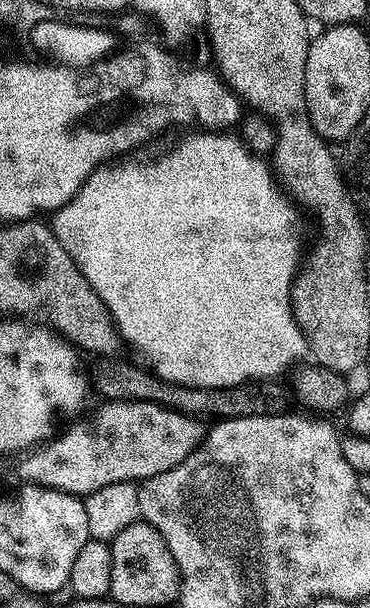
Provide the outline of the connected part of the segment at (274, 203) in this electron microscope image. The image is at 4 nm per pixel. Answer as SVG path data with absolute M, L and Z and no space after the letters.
M192 132L189 134L192 135L190 135L189 138L182 139L173 150L168 150L165 154L160 154L157 158L150 159L149 162L128 162L132 160L120 160L115 164L105 164L101 166L100 169L95 170L92 175L84 181L80 191L77 192L62 209L55 211L55 213L51 215L51 230L56 234L62 247L70 254L74 260L74 264L82 272L82 276L86 276L90 288L94 288L94 292L104 301L107 317L112 319L112 325L116 327L116 333L120 335L121 339L123 339L127 345L129 342L129 344L145 358L143 361L146 363L147 369L158 375L162 380L173 382L179 386L193 386L194 388L230 388L231 386L242 384L243 382L263 382L265 380L279 379L281 376L284 376L280 374L286 373L288 369L291 371L297 364L303 363L305 361L305 359L303 360L304 354L306 358L310 350L308 340L303 330L300 329L299 323L296 322L296 316L292 311L292 285L296 281L298 271L302 266L302 254L300 258L300 218L296 215L295 208L292 207L293 199L282 189L273 167L269 165L269 163L267 166L267 164L264 163L265 159L255 150L252 150L247 142L241 140L239 137L236 137L237 139L231 138L233 135L228 132Z

